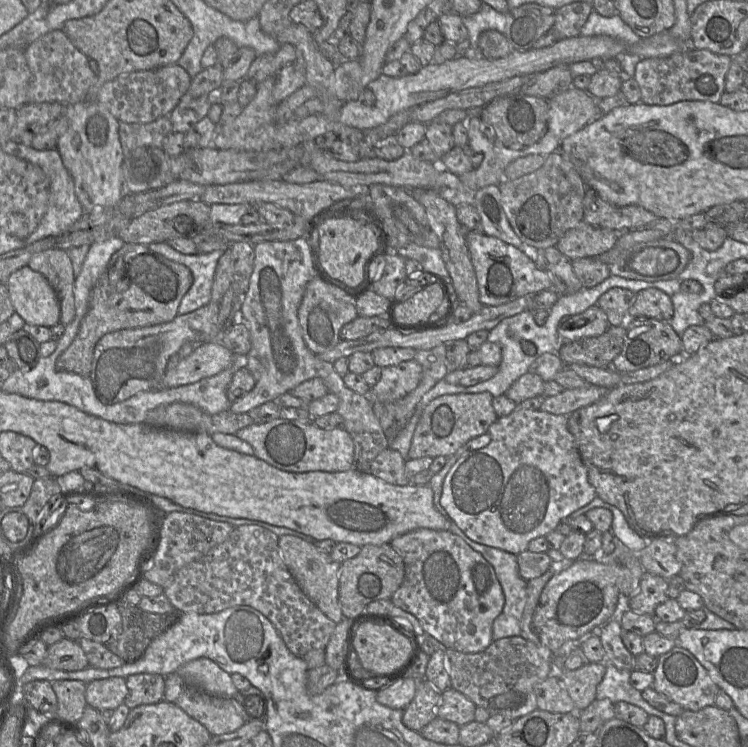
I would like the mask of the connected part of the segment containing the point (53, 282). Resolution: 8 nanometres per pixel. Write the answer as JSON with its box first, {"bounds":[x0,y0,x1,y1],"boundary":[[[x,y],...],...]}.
{"bounds":[28,249,75,325],"boundary":[[[48,249],[34,254],[28,267],[41,273],[55,290],[60,304],[60,322],[67,325],[75,317],[74,274],[71,259],[66,250]]]}

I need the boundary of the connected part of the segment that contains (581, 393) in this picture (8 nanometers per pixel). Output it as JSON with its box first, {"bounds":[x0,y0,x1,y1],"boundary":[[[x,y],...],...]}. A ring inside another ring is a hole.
{"bounds":[540,384,611,416],"boundary":[[[587,384],[581,388],[564,389],[557,395],[544,398],[540,410],[568,416],[575,410],[598,401],[609,389],[611,388],[603,388],[593,384]]]}

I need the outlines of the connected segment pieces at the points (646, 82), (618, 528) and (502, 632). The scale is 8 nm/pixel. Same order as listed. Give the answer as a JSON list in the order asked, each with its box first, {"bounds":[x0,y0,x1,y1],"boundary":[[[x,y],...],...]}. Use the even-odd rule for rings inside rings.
[{"bounds":[632,47,732,106],"boundary":[[[691,47],[668,57],[640,59],[632,78],[640,87],[640,102],[643,104],[666,106],[680,101],[719,103],[732,61],[730,56]]]},{"bounds":[569,496,648,551],"boundary":[[[596,496],[590,503],[574,511],[569,518],[575,519],[576,517],[585,514],[587,511],[595,508],[602,507],[610,510],[613,514],[613,521],[611,526],[612,534],[621,540],[631,551],[641,551],[648,543],[647,540],[640,537],[628,524],[623,513],[615,506],[603,501]]]},{"bounds":[462,535,527,641],"boundary":[[[466,535],[462,539],[493,566],[503,589],[505,604],[501,614],[493,622],[493,641],[510,636],[520,636],[521,618],[527,600],[527,581],[519,573],[517,556],[475,542]]]}]

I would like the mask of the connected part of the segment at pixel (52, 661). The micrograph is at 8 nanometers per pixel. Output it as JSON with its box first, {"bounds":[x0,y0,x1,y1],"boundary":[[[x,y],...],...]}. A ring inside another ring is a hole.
{"bounds":[43,638,89,671],"boundary":[[[62,638],[48,646],[43,664],[64,671],[79,671],[89,666],[88,659],[78,641]]]}

